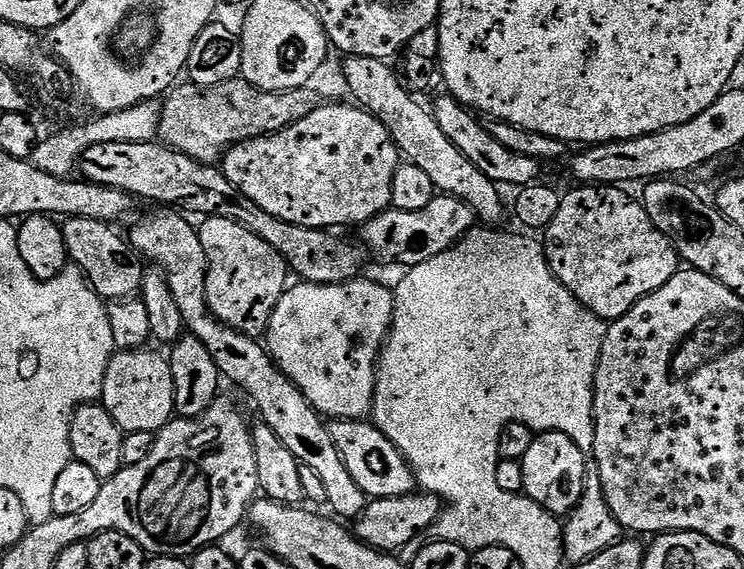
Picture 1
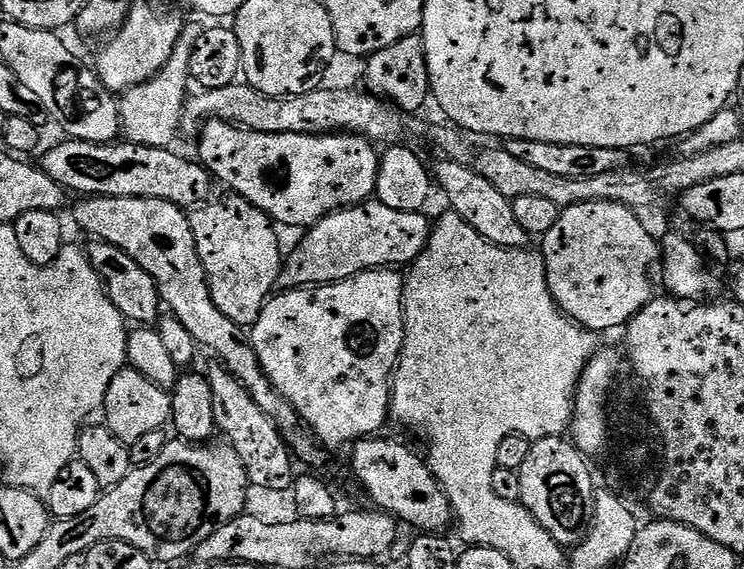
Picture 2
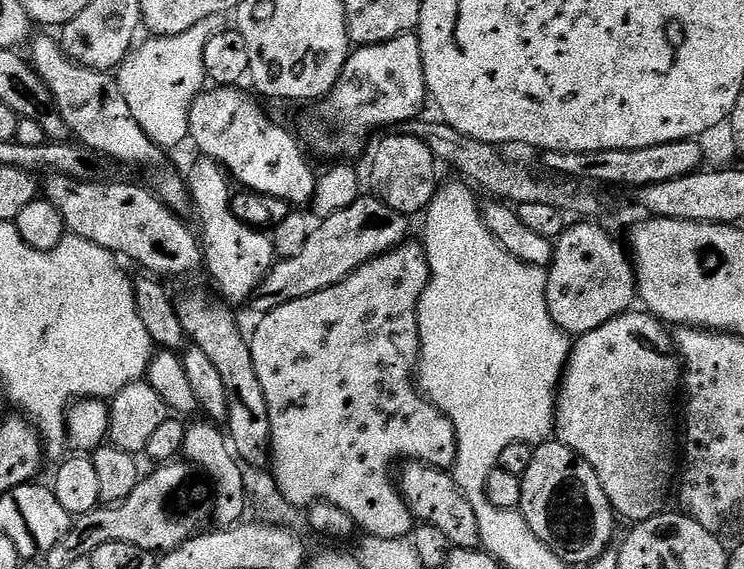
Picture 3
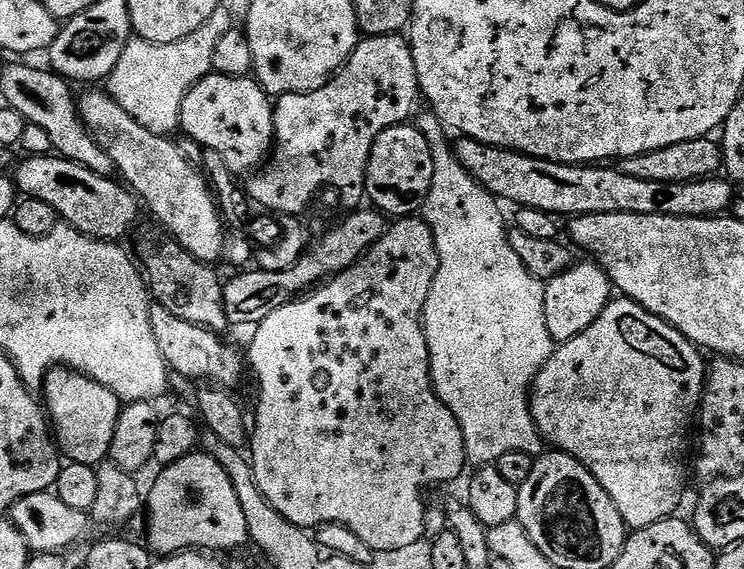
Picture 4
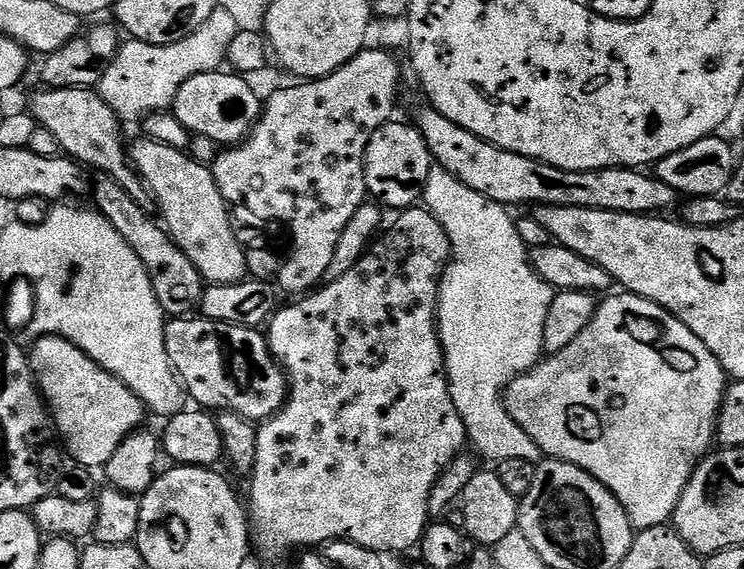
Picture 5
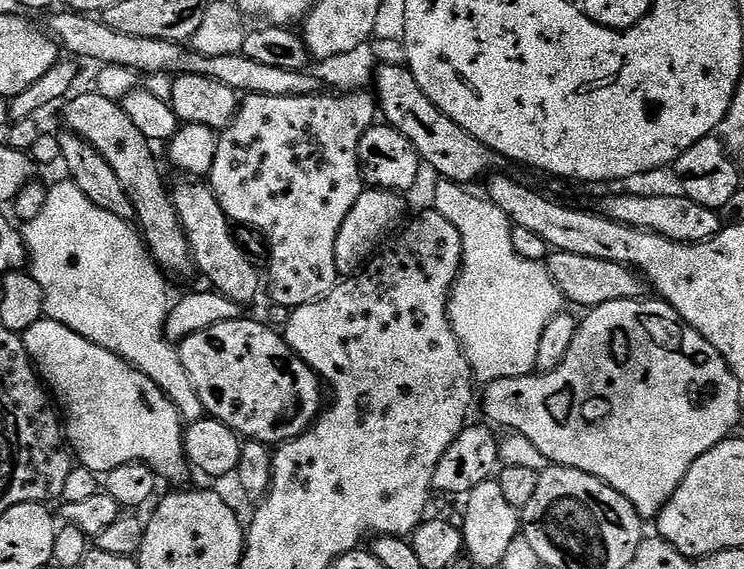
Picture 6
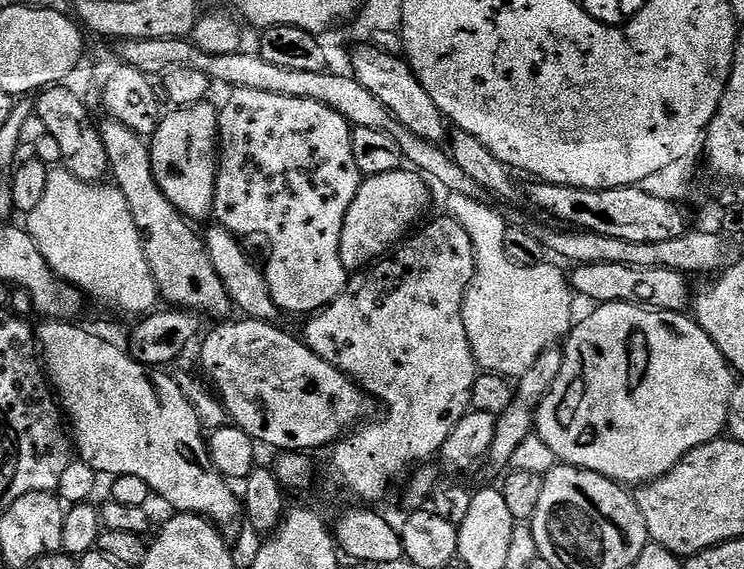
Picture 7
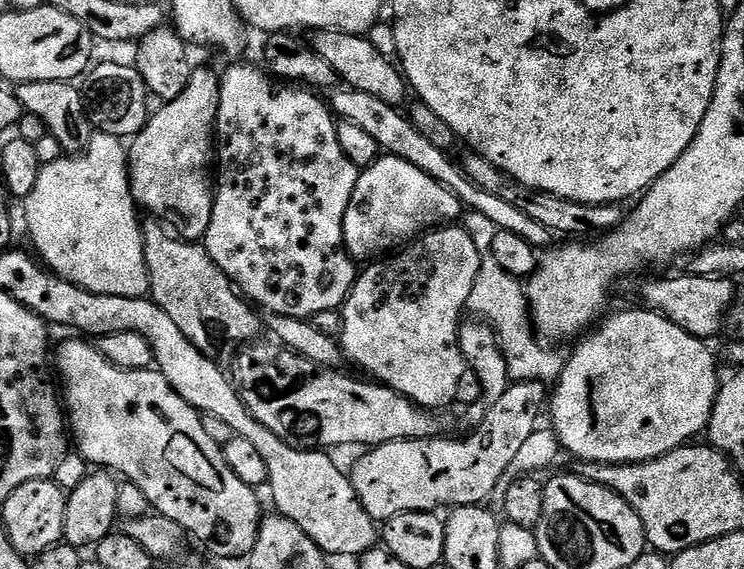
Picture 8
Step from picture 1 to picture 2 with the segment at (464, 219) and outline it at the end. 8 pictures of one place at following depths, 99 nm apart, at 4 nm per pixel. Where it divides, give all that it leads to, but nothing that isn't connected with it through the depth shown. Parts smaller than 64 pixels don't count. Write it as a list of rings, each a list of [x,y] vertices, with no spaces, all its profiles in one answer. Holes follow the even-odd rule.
[[[371,199],[365,200],[362,204],[351,204],[349,208],[339,208],[336,212],[331,212],[329,216],[324,216],[319,222],[312,225],[311,228],[307,229],[303,233],[304,236],[300,240],[300,245],[293,250],[292,253],[287,253],[286,259],[283,261],[280,270],[280,279],[278,281],[279,287],[284,290],[291,290],[294,288],[311,288],[317,284],[333,284],[339,280],[345,280],[350,278],[354,274],[359,272],[369,272],[375,268],[390,268],[393,266],[404,266],[400,264],[405,264],[405,266],[411,266],[416,263],[416,259],[422,254],[422,250],[428,245],[428,236],[431,235],[433,230],[433,225],[428,224],[427,215],[424,212],[407,212],[406,210],[390,210],[390,206],[386,206],[381,200]]]

